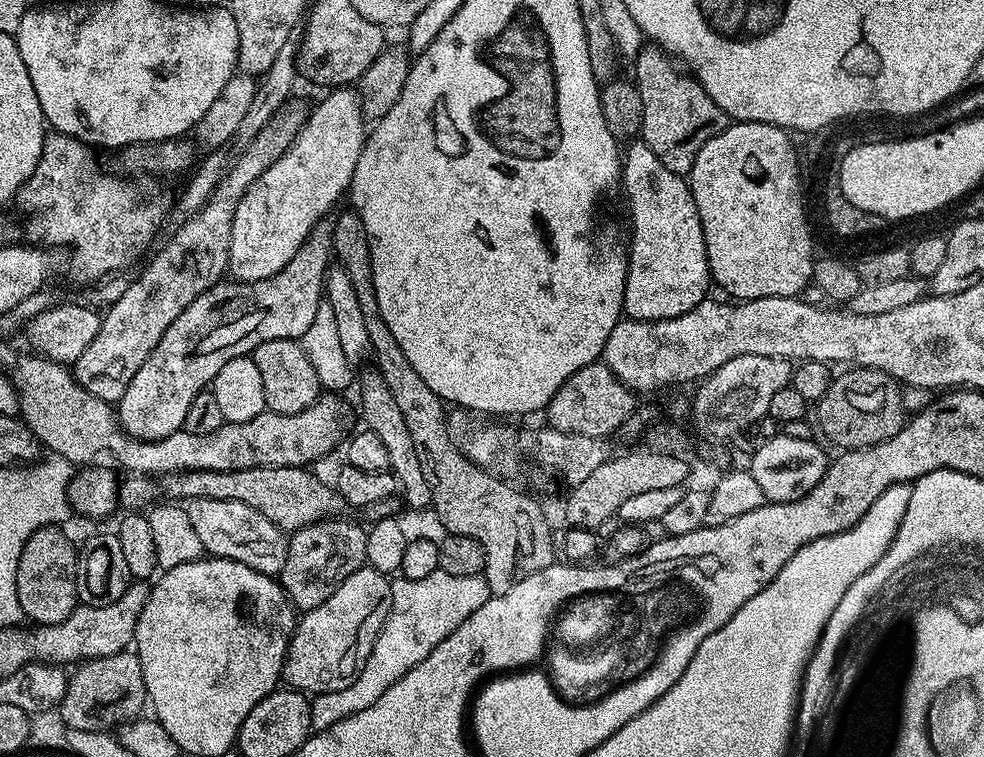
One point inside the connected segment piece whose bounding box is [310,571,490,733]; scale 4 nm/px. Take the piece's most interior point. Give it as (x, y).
(424, 610)

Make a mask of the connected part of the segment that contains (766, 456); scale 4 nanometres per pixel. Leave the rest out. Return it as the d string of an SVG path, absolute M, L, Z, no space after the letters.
M777 434L771 439L765 439L756 451L751 453L750 471L754 482L758 482L759 488L762 489L767 503L794 502L798 498L810 494L810 490L814 490L814 486L818 486L818 482L828 471L830 460L829 457L824 457L823 450L816 443L815 439L803 440Z

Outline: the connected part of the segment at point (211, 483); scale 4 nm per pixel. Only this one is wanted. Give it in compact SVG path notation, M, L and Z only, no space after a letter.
M307 467L299 468L255 468L254 470L190 470L189 472L169 472L163 477L165 497L180 502L192 499L210 498L246 502L254 506L270 522L274 522L285 534L291 534L319 520L330 520L345 511L344 499L331 483L319 480Z

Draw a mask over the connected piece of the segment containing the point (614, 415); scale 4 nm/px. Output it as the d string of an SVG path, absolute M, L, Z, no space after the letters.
M602 362L582 366L550 398L546 409L547 427L565 432L566 434L586 434L587 436L598 436L601 438L611 437L611 432L623 429L627 420L633 412L637 411L637 397L632 389L621 382L618 377L609 370Z

